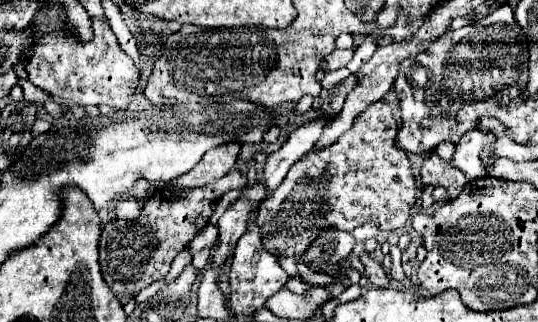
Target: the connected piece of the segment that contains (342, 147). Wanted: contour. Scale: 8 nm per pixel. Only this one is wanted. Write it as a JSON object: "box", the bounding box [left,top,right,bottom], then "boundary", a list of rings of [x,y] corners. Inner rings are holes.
{"box":[256,100,418,258],"boundary":[[[380,100],[372,104],[372,108],[368,108],[364,114],[360,114],[360,120],[356,120],[356,124],[344,136],[340,136],[336,144],[318,152],[310,152],[308,156],[298,160],[288,170],[282,184],[274,192],[270,192],[264,204],[260,204],[258,208],[256,224],[262,230],[264,250],[276,258],[296,256],[304,248],[308,248],[312,238],[316,238],[316,232],[322,232],[328,226],[336,226],[346,232],[366,222],[374,222],[380,230],[402,228],[410,218],[412,206],[416,204],[418,190],[406,152],[396,148],[396,132],[398,124],[392,116],[392,110],[384,100]]]}

